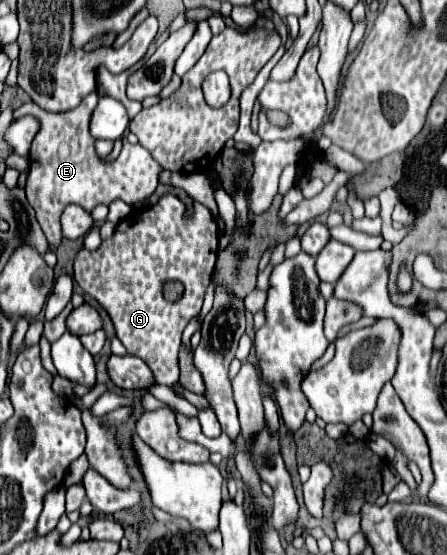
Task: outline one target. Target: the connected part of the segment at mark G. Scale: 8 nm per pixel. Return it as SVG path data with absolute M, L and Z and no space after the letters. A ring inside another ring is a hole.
M163 195L153 207L137 209L127 215L117 227L115 233L105 239L99 249L89 251L81 249L75 259L75 281L79 287L89 293L103 309L109 313L117 339L125 345L129 355L141 357L147 367L153 371L155 385L171 387L179 379L179 365L177 365L177 351L181 345L181 333L185 325L201 311L205 287L213 275L215 259L217 259L217 241L219 241L219 227L215 217L207 207L199 201L193 203L193 211L187 213L187 207L175 195ZM167 281L181 281L185 285L185 293L181 301L169 303L163 299L163 285Z

